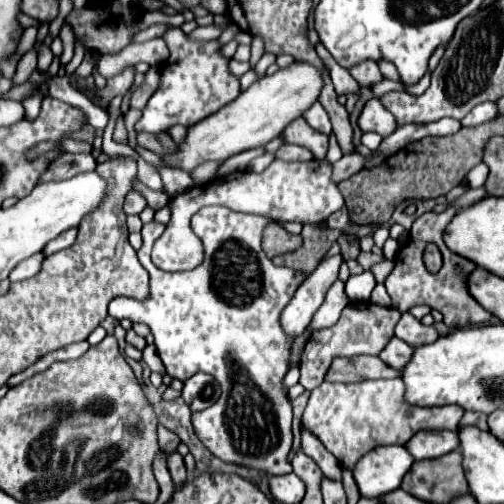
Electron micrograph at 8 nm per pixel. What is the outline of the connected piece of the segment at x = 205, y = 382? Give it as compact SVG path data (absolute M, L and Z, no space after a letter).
M195 373L185 381L181 397L187 401L191 411L203 411L219 399L219 383L207 373Z

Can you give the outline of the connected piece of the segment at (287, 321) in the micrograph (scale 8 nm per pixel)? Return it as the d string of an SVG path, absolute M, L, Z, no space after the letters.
M333 255L327 261L321 261L315 273L311 273L311 277L307 277L301 283L301 287L295 291L293 301L285 307L281 317L281 323L287 335L297 337L307 329L315 311L321 307L325 293L337 281L341 263L343 263L341 255Z

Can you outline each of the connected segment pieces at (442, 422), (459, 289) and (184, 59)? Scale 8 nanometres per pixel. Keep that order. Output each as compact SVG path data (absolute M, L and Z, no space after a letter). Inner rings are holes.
M379 379L379 381L359 381L359 383L331 383L323 381L317 389L311 391L307 409L303 413L303 427L309 429L329 453L333 453L339 463L357 463L363 453L371 451L379 445L405 445L411 435L415 435L419 429L449 429L457 431L459 421L463 417L463 407L459 405L445 405L445 407L413 407L407 405L405 397L405 385L403 379Z
M449 207L443 213L423 213L421 217L417 217L409 231L409 241L395 255L395 267L385 279L385 289L395 309L405 313L415 305L429 305L431 309L437 309L443 315L443 323L453 329L467 327L467 325L479 325L491 319L491 313L485 311L479 303L475 303L475 299L467 291L467 275L475 269L475 263L451 253L447 245L443 243L443 231L455 213L457 209ZM429 243L435 243L439 251L443 253L443 267L435 275L429 273L423 265L423 251Z
M177 27L169 29L163 39L169 47L170 57L161 66L161 82L157 91L151 95L141 119L135 123L137 133L161 133L169 131L173 125L195 125L241 93L239 79L231 75L229 59L221 55L219 41L193 41Z

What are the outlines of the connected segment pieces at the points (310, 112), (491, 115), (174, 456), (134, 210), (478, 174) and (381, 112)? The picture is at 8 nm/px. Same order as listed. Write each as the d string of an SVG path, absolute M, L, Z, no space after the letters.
M313 103L311 109L307 109L303 117L305 117L305 121L307 121L313 129L317 129L317 131L321 131L321 133L325 133L325 135L331 133L331 121L329 121L329 115L327 115L327 111L323 109L321 103Z
M483 103L483 105L477 105L461 123L463 123L463 125L479 125L479 123L493 121L495 117L497 117L497 107L495 107L495 103Z
M171 453L169 461L167 461L167 467L169 467L169 473L171 473L173 481L175 481L175 487L183 485L183 481L187 481L187 469L185 469L183 457L179 453Z
M129 191L125 197L125 213L127 215L139 215L143 209L147 207L147 201L143 195L139 195L137 191Z
M479 163L479 165L475 165L469 171L469 175L467 175L467 187L477 189L477 187L481 187L485 183L485 179L487 179L487 165Z
M371 99L363 113L359 115L359 127L361 131L375 131L381 137L389 137L391 131L397 129L395 117L381 105L379 99Z

